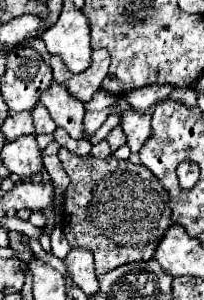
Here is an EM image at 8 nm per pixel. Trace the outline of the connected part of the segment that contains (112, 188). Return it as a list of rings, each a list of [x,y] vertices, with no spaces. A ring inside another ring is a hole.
[[[61,148],[59,158],[63,162],[67,176],[71,178],[71,184],[67,188],[65,202],[63,202],[63,232],[65,232],[71,248],[91,250],[95,256],[97,274],[111,272],[113,268],[117,268],[121,264],[151,260],[165,230],[171,226],[169,198],[167,198],[165,190],[161,188],[159,180],[145,166],[131,164],[129,160],[119,160],[115,156],[99,160],[91,154],[75,156],[69,150]]]

